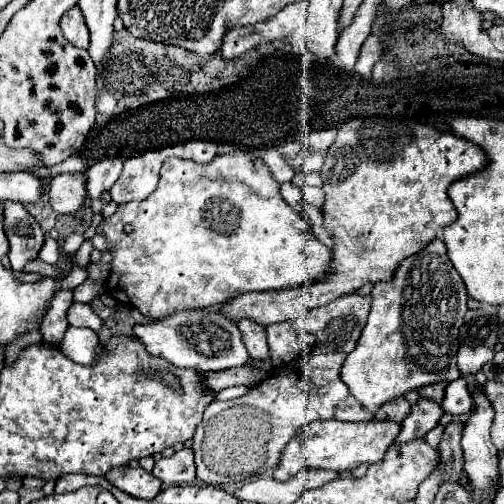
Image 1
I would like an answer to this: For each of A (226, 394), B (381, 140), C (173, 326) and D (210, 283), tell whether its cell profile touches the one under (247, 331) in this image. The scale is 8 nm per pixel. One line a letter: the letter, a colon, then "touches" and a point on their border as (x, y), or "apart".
A: apart
B: touches (253, 321)
C: touches (243, 342)
D: apart

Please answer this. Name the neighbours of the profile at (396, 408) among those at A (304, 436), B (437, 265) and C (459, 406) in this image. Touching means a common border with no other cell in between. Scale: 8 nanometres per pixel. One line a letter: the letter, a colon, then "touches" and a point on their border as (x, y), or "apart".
A: touches (387, 421)
B: touches (388, 401)
C: apart

